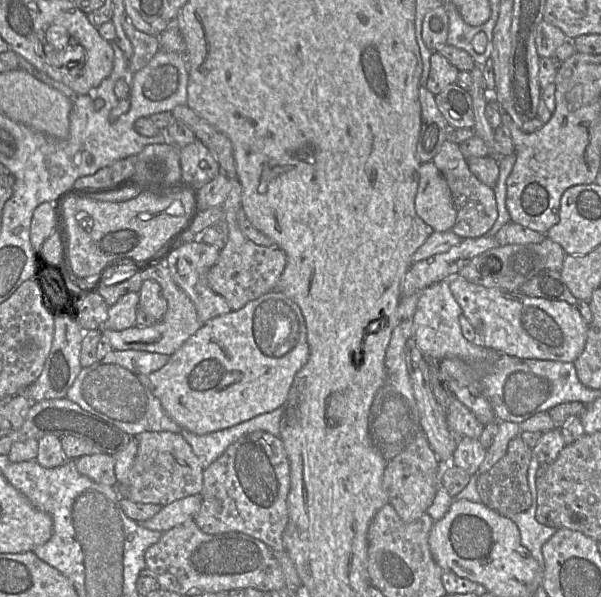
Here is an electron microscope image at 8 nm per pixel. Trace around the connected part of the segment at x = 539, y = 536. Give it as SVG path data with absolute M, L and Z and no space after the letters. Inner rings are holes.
M532 457L528 469L528 485L532 495L530 508L525 512L504 517L511 519L517 525L520 532L521 544L531 552L540 568L544 569L545 562L542 546L558 529L538 523L535 517L537 510L536 472L539 465L540 463Z

